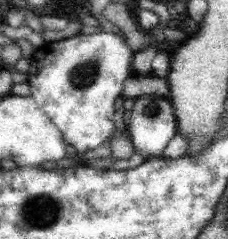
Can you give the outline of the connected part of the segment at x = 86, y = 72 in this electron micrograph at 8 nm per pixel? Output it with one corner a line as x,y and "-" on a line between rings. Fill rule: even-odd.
101,30
93,35
78,35
53,43
45,42
29,59
27,82
30,85
32,99
62,131
66,143
73,145
77,152
86,153
99,147
114,133
115,102
122,95
125,79
133,75
131,65
136,52
131,50
127,40
125,35

